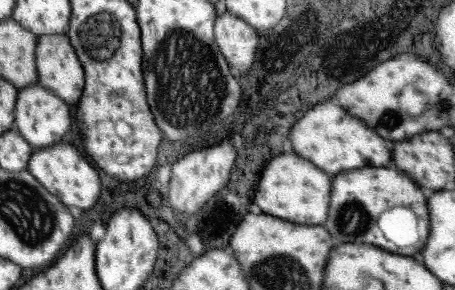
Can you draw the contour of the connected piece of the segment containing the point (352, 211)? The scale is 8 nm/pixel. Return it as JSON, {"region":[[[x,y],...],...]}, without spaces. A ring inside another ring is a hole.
{"region":[[[356,169],[348,173],[338,173],[332,177],[332,189],[330,189],[330,203],[328,203],[328,217],[324,221],[324,229],[328,229],[331,239],[338,239],[342,243],[368,243],[374,247],[398,253],[398,255],[414,255],[424,247],[429,228],[428,211],[426,201],[420,192],[420,187],[412,183],[404,173],[390,171],[390,169]],[[390,207],[410,207],[417,219],[418,242],[411,246],[401,248],[388,243],[384,236],[380,235],[376,225],[376,219],[382,211]]]}

